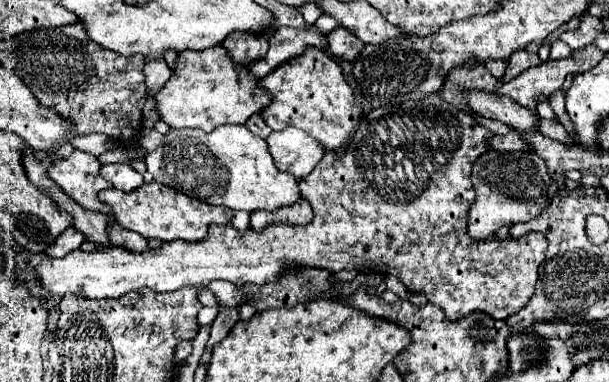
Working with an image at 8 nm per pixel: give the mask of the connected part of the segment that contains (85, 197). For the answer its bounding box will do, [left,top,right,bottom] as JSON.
[49,151,113,215]

